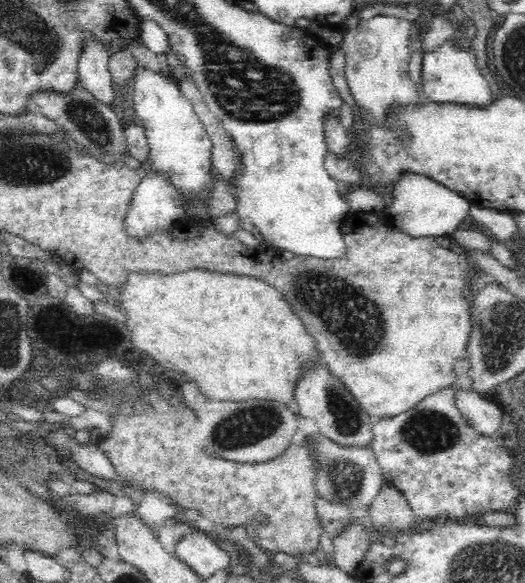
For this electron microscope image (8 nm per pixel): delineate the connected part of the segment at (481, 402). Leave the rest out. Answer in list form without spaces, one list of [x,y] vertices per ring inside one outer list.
[[[462,387],[455,389],[456,406],[462,412],[469,427],[486,437],[504,439],[504,434],[501,432],[501,420],[504,416],[502,407],[482,398],[482,395],[474,389],[471,391],[464,391]]]

